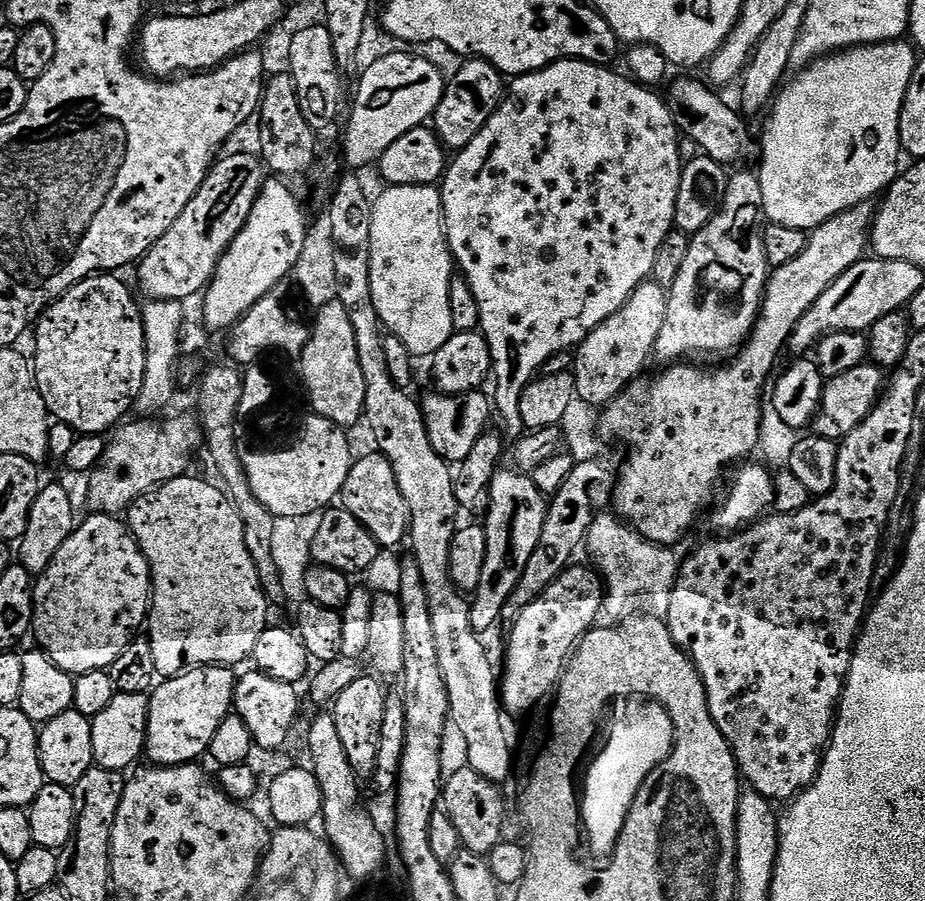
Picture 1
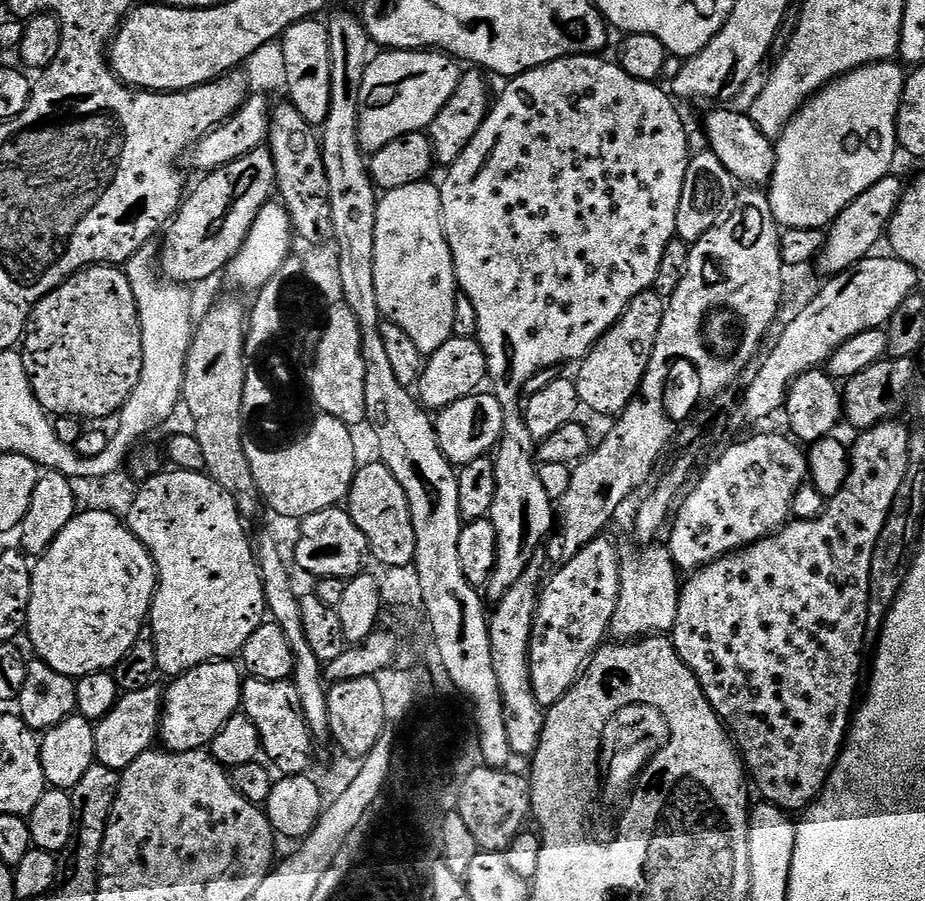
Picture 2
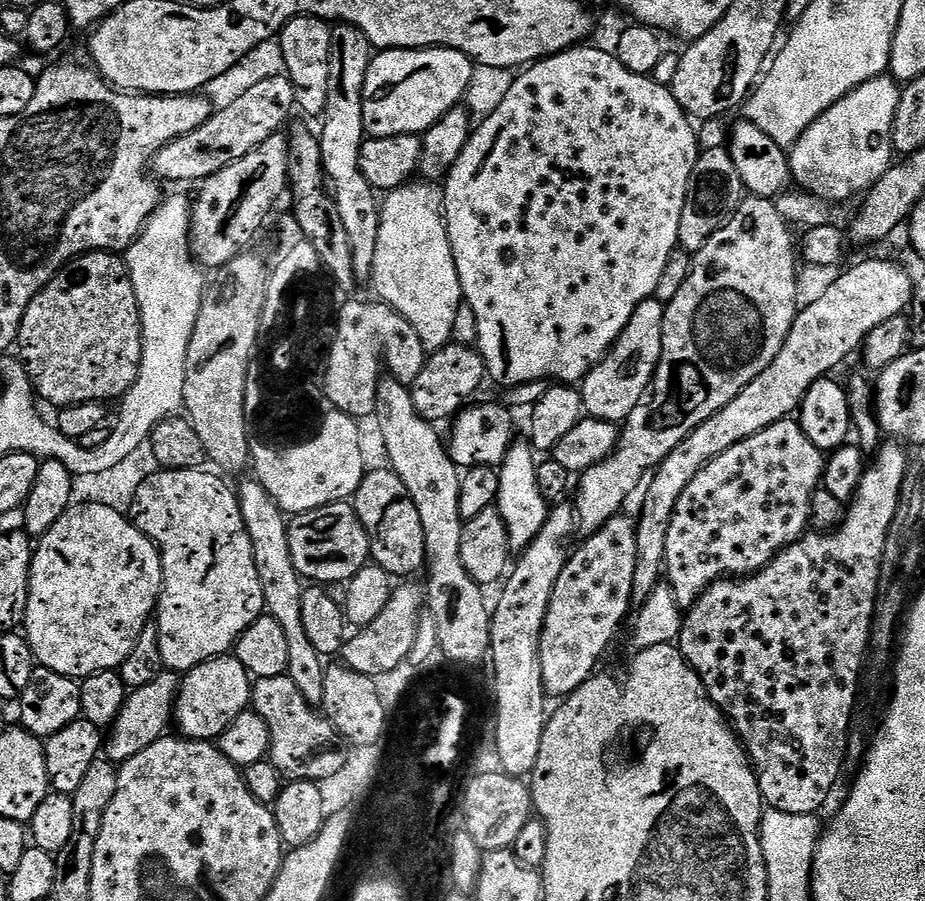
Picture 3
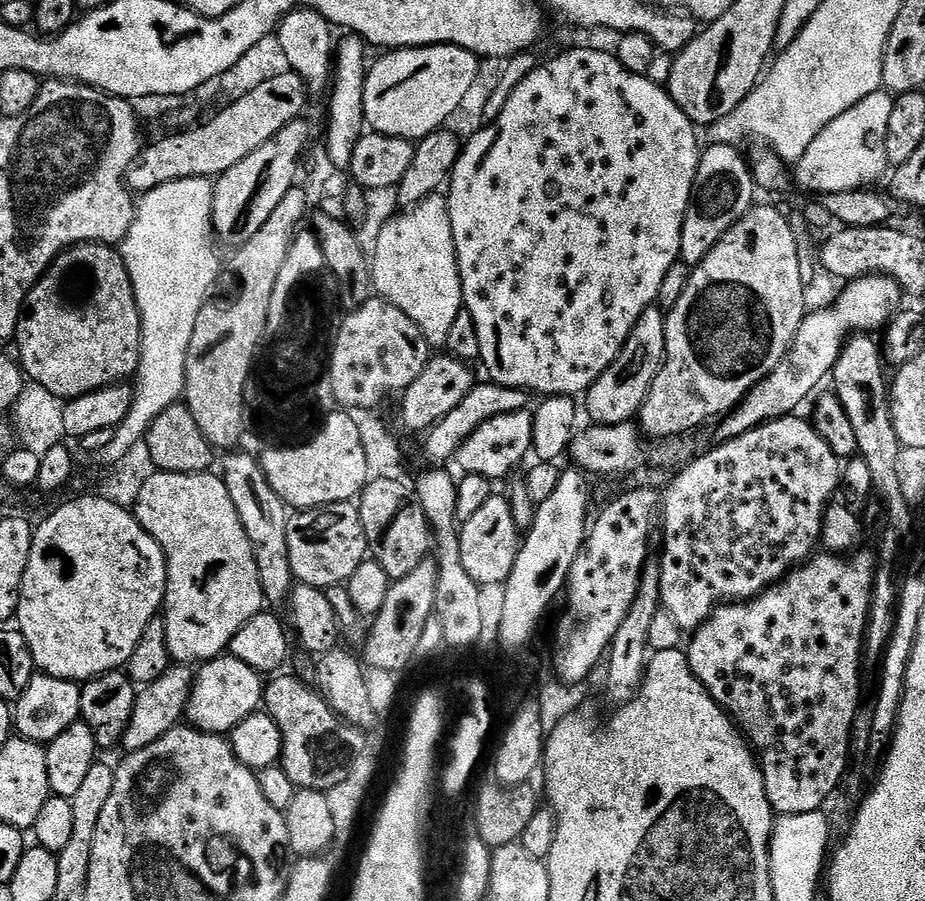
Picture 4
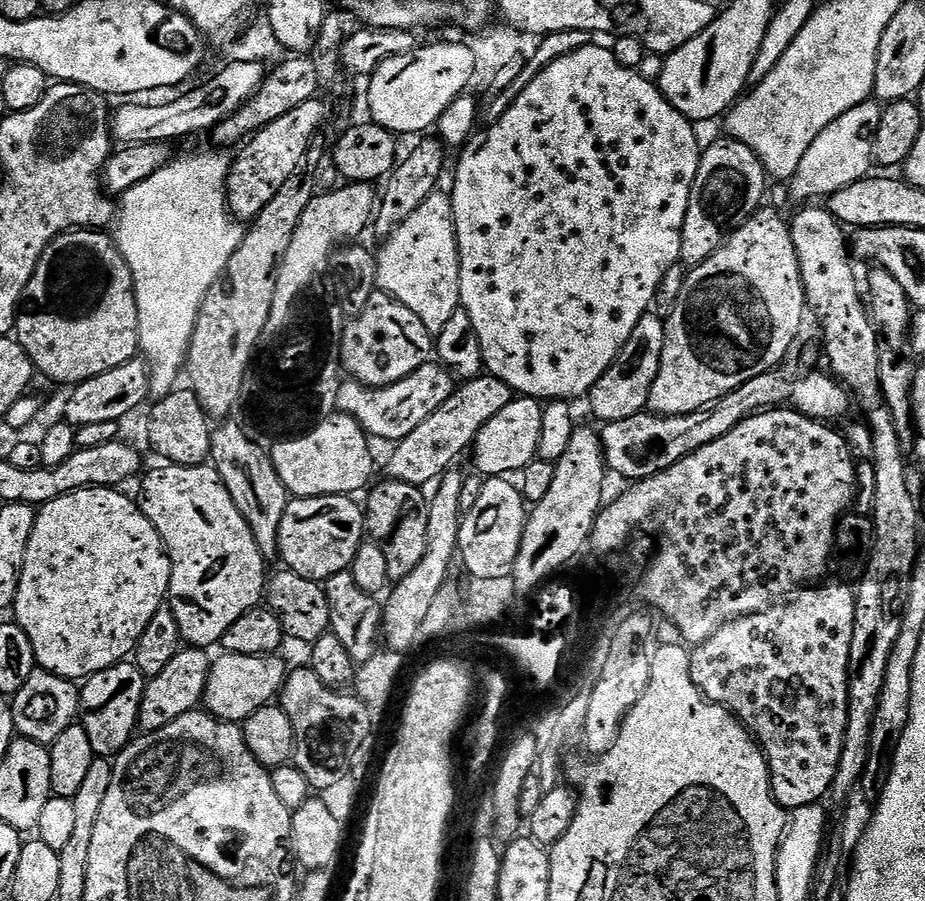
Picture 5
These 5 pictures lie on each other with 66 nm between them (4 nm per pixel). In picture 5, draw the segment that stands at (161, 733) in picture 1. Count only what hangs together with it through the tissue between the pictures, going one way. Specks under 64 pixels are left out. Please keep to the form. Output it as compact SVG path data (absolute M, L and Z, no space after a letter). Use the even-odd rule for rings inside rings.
M246 654L217 655L212 662L210 678L206 682L203 707L217 720L243 722L250 719L260 708L269 707L284 689L284 681L288 678L289 665L279 660L280 656L247 656Z

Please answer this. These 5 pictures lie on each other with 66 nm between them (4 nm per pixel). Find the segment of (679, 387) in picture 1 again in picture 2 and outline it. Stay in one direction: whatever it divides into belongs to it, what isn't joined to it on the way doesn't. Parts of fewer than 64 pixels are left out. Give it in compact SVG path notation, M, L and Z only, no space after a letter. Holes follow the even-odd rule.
M896 174L883 176L878 182L874 182L874 186L870 186L870 190L866 190L866 194L862 194L854 202L850 202L850 206L841 210L838 219L833 220L827 229L824 248L818 257L819 271L839 274L854 267L860 260L871 257L874 252L872 247L879 240L881 243L885 239L888 223L904 197L905 187L905 181L900 181Z

